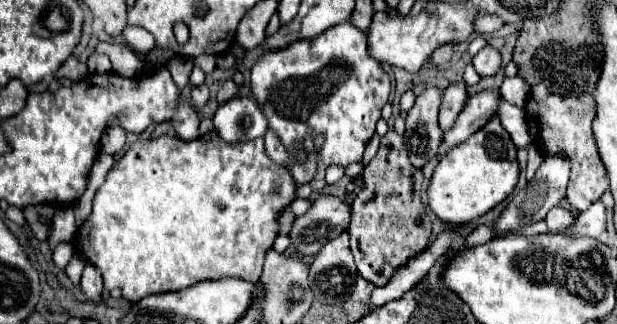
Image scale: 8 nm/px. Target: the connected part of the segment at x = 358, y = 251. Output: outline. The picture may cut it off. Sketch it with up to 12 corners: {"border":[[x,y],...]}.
{"border":[[381,137],[349,225],[357,273],[383,287],[429,243],[423,173]]}

